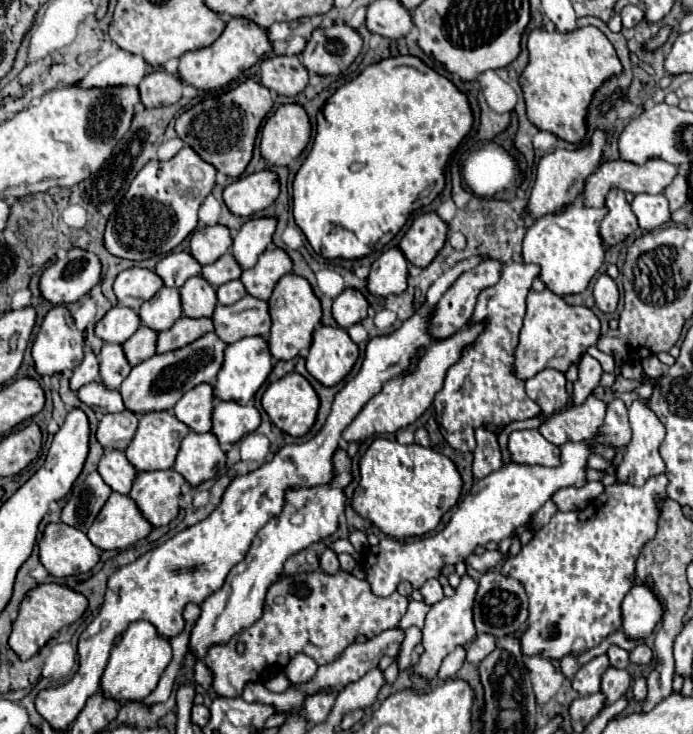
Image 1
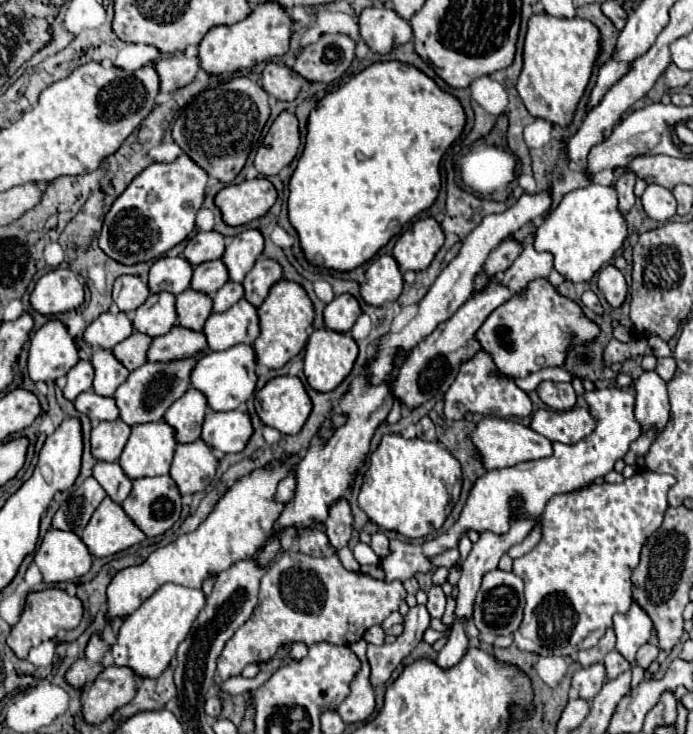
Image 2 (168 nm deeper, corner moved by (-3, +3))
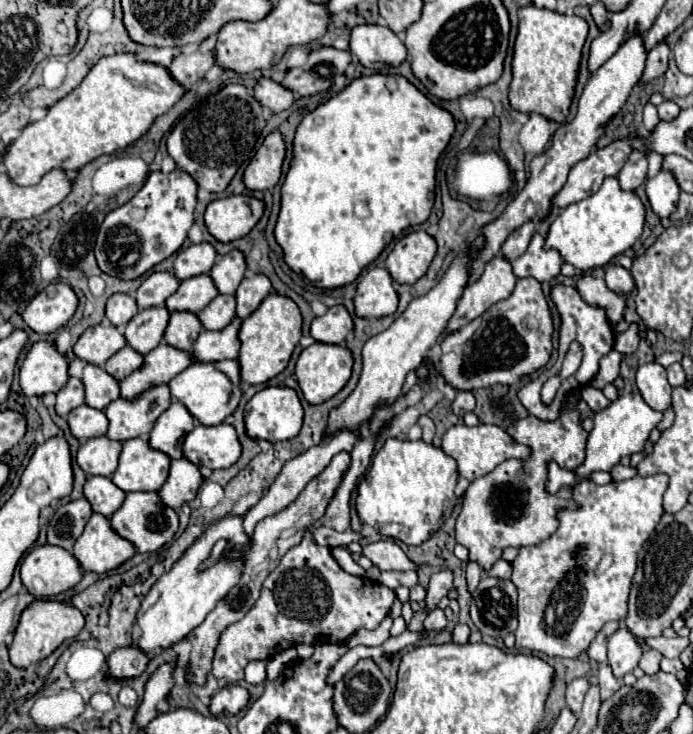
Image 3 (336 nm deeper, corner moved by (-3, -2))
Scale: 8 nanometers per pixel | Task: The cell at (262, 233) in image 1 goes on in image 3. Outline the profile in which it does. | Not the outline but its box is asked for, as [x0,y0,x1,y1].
[209,250,247,294]

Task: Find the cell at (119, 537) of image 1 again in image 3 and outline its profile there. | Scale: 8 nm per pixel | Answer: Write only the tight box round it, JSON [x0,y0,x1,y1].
[73,514,135,574]

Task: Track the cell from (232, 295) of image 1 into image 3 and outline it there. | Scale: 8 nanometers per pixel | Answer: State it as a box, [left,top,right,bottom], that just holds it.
[199,294,235,330]

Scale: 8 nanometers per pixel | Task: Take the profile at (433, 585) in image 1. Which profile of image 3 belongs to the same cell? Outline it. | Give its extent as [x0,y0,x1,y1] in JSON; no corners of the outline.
[425,608,447,632]

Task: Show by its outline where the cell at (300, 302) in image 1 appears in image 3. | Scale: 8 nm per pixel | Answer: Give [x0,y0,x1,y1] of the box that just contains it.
[237,292,303,384]

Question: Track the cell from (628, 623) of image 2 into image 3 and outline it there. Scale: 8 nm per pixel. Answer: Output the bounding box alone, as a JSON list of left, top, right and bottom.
[607,624,641,680]

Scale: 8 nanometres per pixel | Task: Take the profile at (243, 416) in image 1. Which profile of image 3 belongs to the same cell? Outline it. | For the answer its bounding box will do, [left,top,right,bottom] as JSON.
[183,422,241,470]

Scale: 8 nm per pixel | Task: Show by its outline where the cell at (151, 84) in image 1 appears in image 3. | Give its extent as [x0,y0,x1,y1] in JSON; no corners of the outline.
[169,50,215,90]

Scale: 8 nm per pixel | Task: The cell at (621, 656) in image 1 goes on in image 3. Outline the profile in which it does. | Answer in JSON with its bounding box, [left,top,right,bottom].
[599,664,621,700]

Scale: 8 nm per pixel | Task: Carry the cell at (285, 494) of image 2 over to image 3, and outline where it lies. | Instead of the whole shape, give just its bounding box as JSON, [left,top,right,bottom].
[243,430,359,534]

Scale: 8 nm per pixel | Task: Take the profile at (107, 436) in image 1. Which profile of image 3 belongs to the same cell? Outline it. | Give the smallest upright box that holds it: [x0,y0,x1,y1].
[77,436,121,478]

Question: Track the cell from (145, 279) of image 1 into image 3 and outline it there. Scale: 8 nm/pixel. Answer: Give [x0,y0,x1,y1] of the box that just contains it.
[105,294,137,330]

